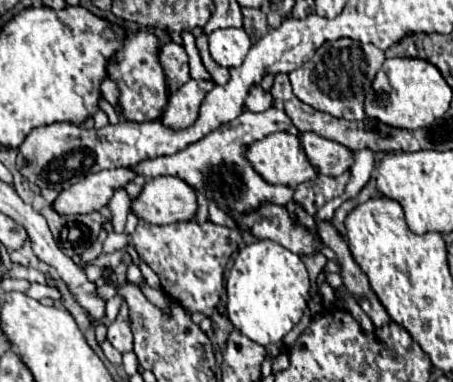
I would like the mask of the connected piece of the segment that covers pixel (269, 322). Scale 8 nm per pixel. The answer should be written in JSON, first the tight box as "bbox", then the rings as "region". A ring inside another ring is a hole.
{"bbox":[226,240,308,346],"region":[[[256,240],[244,246],[226,280],[226,310],[236,330],[266,346],[282,338],[298,324],[308,300],[308,272],[298,254],[272,240]]]}

